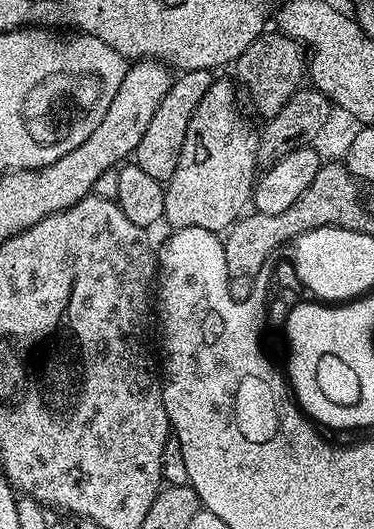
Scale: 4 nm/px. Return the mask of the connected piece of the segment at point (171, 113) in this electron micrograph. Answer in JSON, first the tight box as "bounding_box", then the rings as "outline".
{"bounding_box":[135,69,215,183],"outline":[[[186,69],[174,76],[167,95],[163,95],[163,103],[151,115],[151,123],[147,126],[143,139],[139,139],[139,147],[135,154],[135,164],[151,179],[162,183],[175,175],[175,167],[179,167],[179,151],[183,151],[183,139],[187,139],[187,127],[191,124],[191,115],[195,115],[195,107],[203,100],[203,95],[212,87],[215,77],[207,69]]]}

